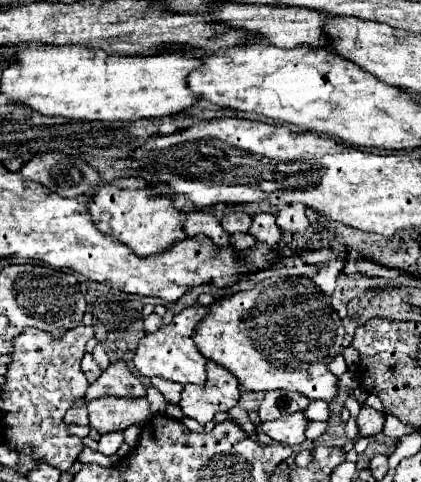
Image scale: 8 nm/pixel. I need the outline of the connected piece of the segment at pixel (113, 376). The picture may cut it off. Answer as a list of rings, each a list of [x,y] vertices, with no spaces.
[[[116,362],[116,364],[110,364],[94,384],[90,384],[84,396],[84,404],[88,404],[90,400],[98,396],[134,398],[134,396],[144,396],[144,394],[146,394],[146,388],[140,384],[140,380],[134,378],[134,374],[126,368],[124,362]]]

